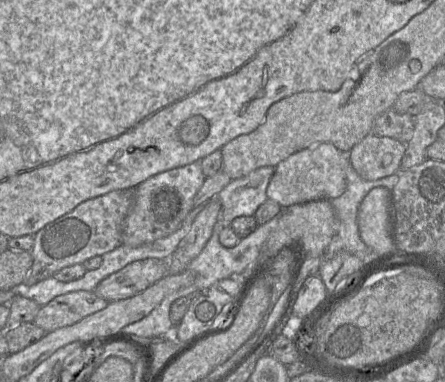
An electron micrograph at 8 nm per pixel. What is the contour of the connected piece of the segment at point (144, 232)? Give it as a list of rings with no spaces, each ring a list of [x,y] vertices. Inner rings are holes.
[[[200,162],[156,174],[135,187],[132,208],[124,220],[122,244],[136,247],[175,232],[194,208],[194,197],[205,181]]]

